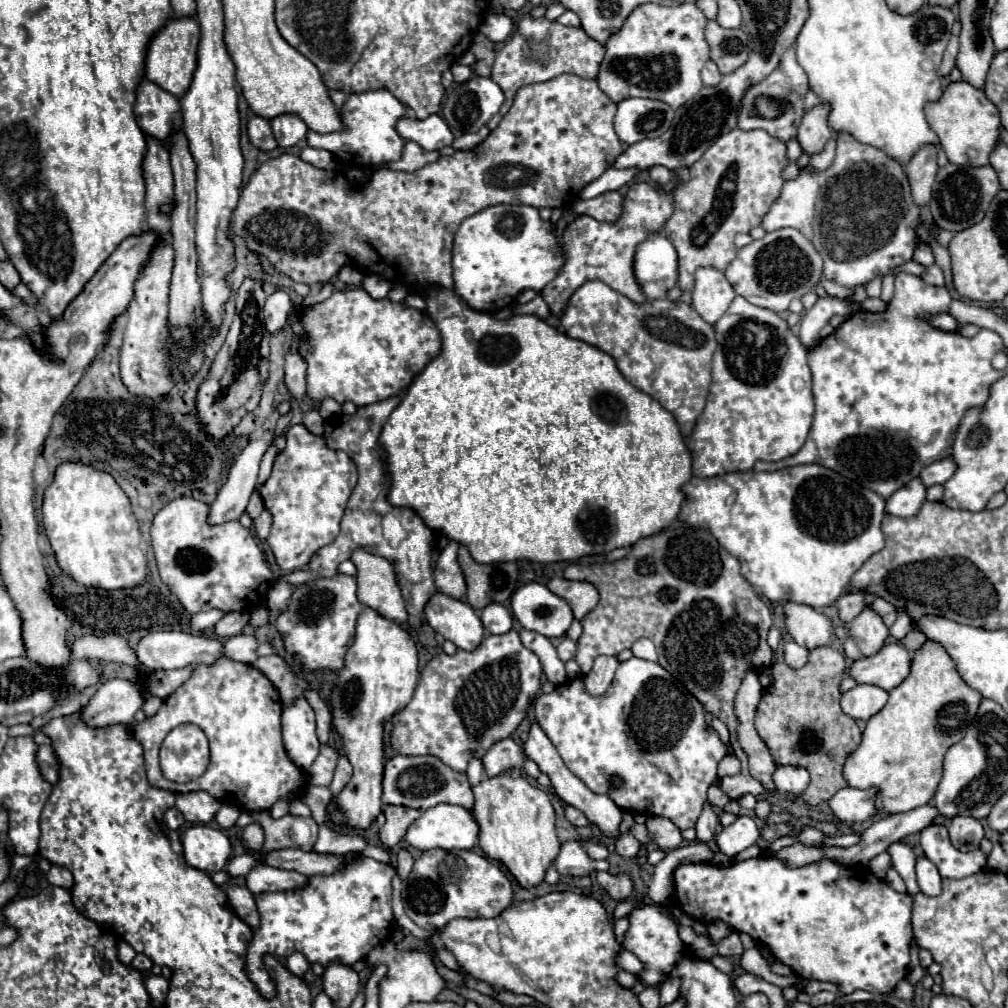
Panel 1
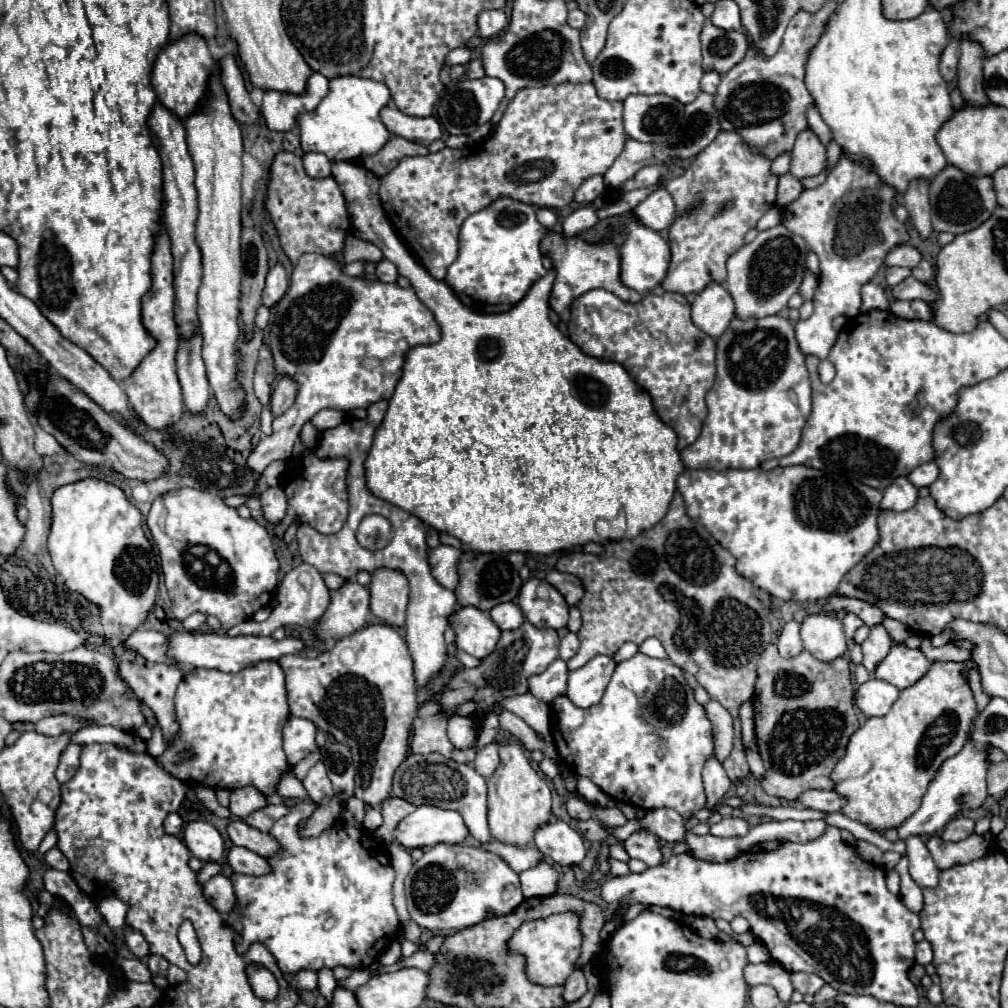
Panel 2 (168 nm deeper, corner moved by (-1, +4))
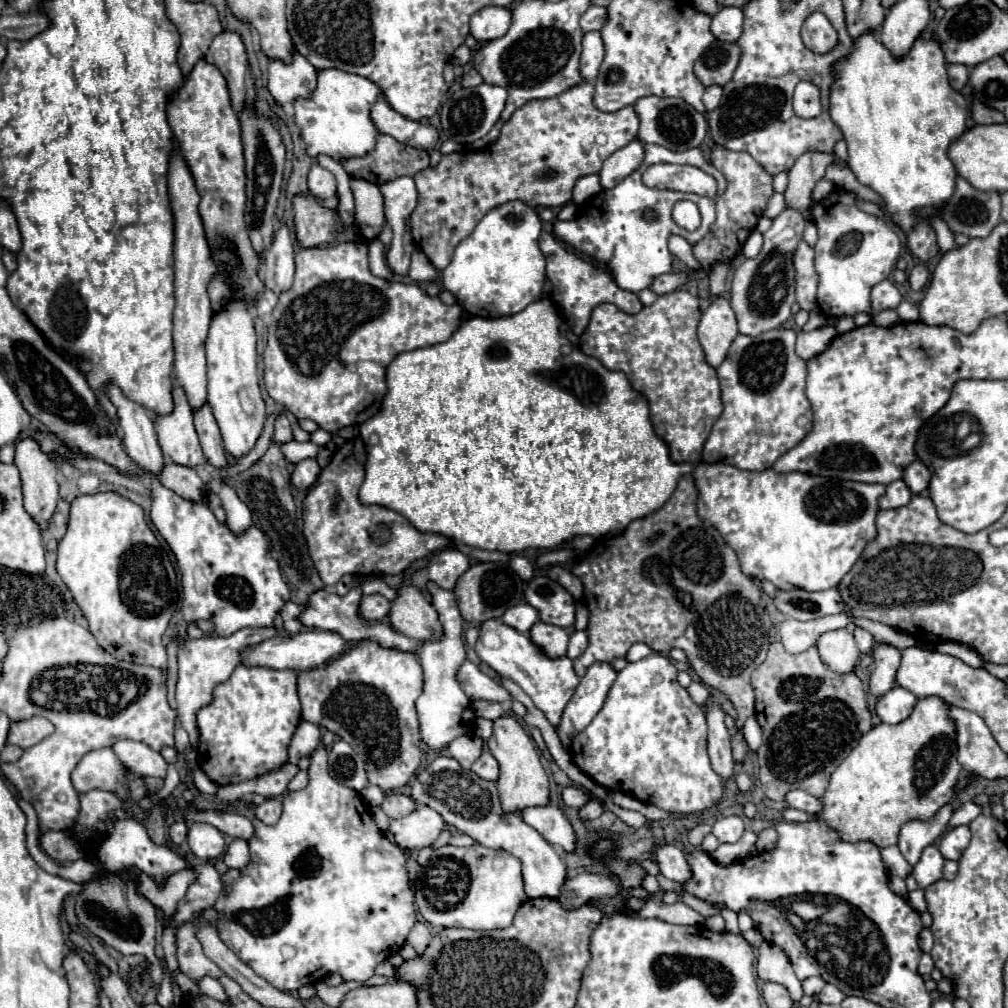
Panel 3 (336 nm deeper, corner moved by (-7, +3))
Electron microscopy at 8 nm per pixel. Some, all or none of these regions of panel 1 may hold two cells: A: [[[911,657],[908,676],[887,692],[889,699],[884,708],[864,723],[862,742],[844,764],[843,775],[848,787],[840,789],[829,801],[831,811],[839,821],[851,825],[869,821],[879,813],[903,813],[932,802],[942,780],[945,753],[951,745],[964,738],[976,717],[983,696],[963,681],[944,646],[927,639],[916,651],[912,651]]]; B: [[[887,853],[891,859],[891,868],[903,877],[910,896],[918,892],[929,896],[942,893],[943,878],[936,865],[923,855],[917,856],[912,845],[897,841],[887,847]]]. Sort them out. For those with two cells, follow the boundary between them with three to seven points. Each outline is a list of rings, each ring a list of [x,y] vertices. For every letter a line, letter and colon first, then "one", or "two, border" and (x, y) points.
A: two, border (848, 786), (856, 788), (874, 786), (877, 789), (876, 805), (880, 812)
B: two, border (917, 856), (914, 869), (917, 887), (920, 891)

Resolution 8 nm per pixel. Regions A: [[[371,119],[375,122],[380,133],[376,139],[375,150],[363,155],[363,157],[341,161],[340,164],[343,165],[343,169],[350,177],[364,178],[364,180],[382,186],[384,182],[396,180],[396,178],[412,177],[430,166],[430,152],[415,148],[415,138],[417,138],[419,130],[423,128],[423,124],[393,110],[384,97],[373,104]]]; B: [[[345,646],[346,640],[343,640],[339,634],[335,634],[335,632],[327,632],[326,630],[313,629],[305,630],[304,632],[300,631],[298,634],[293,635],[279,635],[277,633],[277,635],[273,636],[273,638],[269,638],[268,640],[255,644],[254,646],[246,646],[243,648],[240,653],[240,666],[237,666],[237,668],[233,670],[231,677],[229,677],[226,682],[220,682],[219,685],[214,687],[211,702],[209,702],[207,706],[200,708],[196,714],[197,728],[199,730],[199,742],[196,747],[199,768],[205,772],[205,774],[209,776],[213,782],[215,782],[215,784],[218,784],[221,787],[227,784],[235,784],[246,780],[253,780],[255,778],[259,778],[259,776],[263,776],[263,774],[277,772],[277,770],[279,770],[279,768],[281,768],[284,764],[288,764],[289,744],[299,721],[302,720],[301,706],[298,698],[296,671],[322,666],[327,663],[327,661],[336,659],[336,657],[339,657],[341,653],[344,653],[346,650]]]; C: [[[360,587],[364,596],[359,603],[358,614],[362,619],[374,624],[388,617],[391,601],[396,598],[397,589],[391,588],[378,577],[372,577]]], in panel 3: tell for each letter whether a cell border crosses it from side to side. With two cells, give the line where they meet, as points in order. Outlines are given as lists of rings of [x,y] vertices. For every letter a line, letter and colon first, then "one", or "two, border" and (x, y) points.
A: two, border (380, 134), (391, 135), (414, 148)
B: two, border (240, 666), (259, 666), (271, 669), (290, 668), (295, 671)
C: two, border (364, 595), (378, 593), (390, 601)

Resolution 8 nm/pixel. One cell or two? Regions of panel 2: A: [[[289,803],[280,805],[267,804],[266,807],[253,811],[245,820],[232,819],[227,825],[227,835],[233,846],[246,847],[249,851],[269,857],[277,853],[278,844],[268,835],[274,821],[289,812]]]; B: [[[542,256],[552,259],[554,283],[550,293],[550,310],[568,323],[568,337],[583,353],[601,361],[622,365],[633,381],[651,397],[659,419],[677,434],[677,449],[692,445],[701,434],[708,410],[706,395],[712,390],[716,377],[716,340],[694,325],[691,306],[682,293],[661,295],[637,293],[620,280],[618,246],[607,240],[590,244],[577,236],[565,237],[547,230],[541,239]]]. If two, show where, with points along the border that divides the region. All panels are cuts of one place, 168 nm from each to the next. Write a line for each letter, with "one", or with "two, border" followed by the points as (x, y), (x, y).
A: two, border (245, 820), (252, 826), (267, 833)
B: two, border (644, 294), (636, 302), (627, 302), (609, 290), (592, 288), (572, 301), (568, 322)

